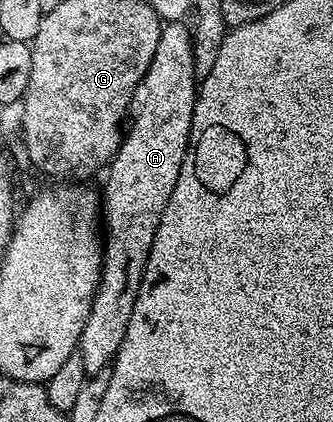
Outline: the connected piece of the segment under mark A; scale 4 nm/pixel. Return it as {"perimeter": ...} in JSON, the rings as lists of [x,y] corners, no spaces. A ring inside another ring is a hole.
{"perimeter":[[[184,22],[165,23],[150,68],[146,70],[145,76],[133,92],[130,107],[132,129],[129,132],[127,129],[123,133],[116,155],[112,157],[106,168],[108,181],[104,184],[104,192],[102,188],[104,261],[100,267],[98,290],[90,306],[90,318],[86,318],[86,326],[82,326],[82,338],[78,349],[78,355],[82,358],[82,366],[88,377],[98,374],[98,370],[112,367],[112,361],[116,359],[118,350],[122,346],[122,338],[126,338],[126,326],[130,326],[130,314],[134,314],[138,286],[144,277],[148,251],[154,246],[154,234],[158,230],[162,210],[166,210],[166,202],[170,202],[170,194],[174,194],[174,186],[178,186],[178,174],[188,153],[188,136],[193,130],[192,115],[198,95],[198,79],[193,61],[192,34],[189,25]]]}

